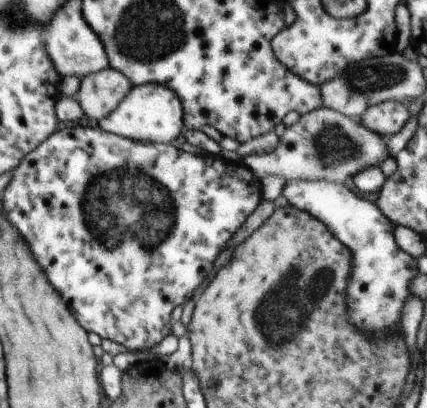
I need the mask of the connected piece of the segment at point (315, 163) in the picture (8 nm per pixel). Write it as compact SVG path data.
M324 106L312 112L300 115L300 119L295 124L286 127L284 134L279 138L279 144L273 152L251 153L243 159L244 164L253 172L254 177L259 180L268 174L276 174L285 179L293 181L332 181L343 182L349 177L353 177L364 167L381 165L389 156L385 144L387 140L379 134L374 134L362 126L357 118L347 117L345 114Z

